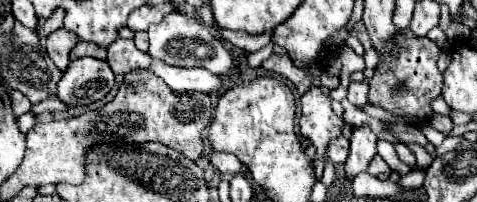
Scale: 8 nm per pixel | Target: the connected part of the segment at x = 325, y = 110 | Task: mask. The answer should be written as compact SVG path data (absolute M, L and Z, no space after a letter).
M309 90L301 96L301 118L299 130L305 140L309 140L317 152L325 152L327 142L341 134L343 120L331 110L329 96L323 90Z

